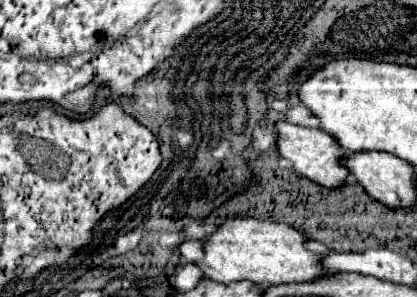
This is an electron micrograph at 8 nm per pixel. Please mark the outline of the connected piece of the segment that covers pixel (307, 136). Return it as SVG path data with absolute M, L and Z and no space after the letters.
M276 122L274 124L276 132L278 132L278 140L276 140L276 152L280 154L280 158L288 160L294 168L296 174L310 178L312 182L326 186L326 188L338 188L340 184L344 184L344 180L348 178L348 170L342 168L338 164L338 160L344 156L340 146L332 140L332 136L328 136L326 132L318 130L318 128L304 128L304 126L296 126L290 122Z

